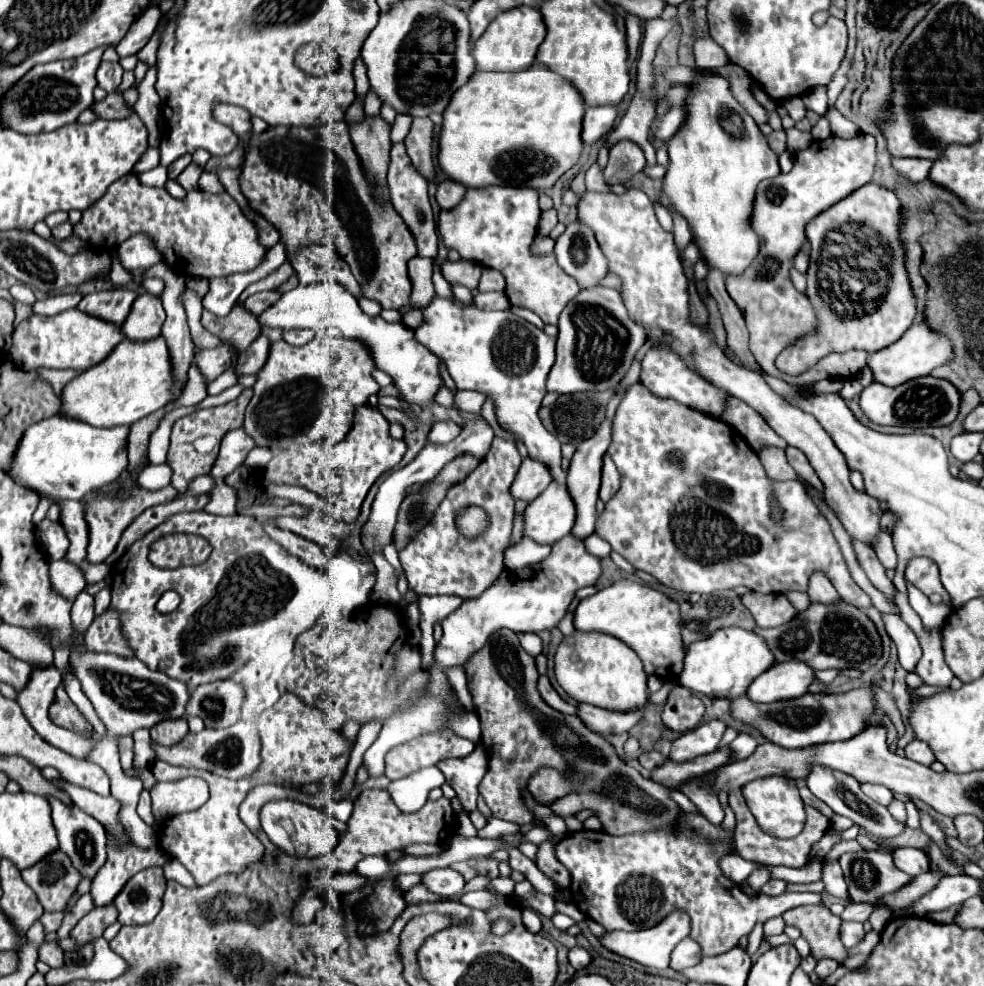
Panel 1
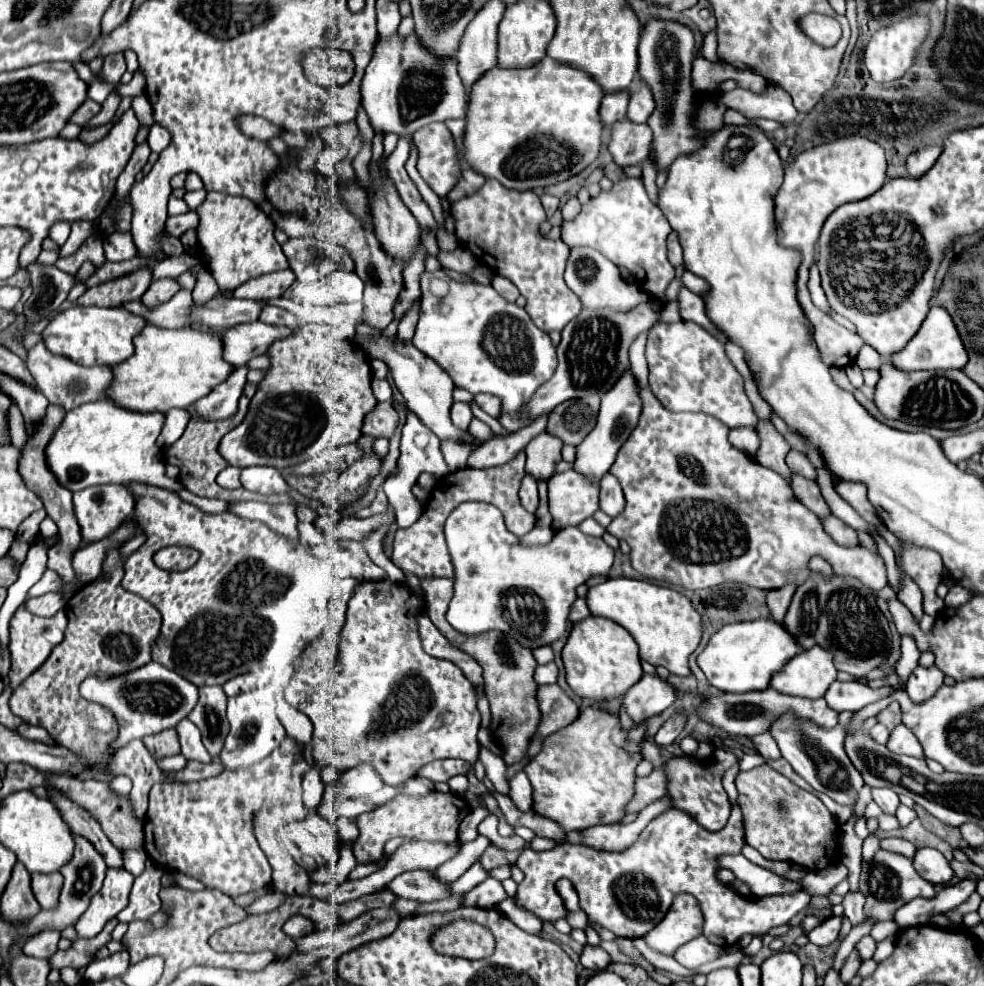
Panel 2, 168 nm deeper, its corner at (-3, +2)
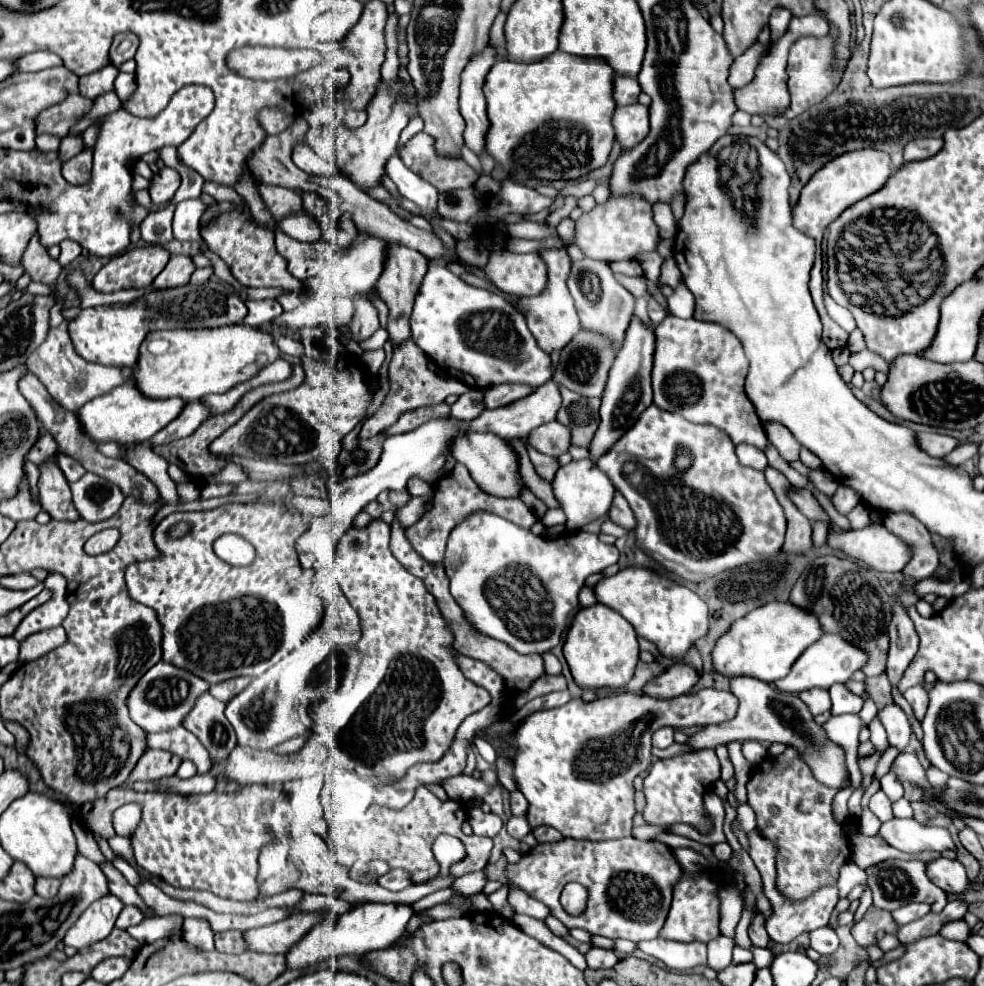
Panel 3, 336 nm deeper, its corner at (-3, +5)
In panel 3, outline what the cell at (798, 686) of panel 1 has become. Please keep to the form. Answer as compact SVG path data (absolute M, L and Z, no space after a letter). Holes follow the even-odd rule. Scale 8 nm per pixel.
M823 634L819 638L819 642L815 642L815 646L811 646L811 650L807 650L807 654L803 654L803 658L799 658L795 662L795 666L791 666L787 678L781 678L779 682L775 682L775 686L783 692L787 692L787 690L803 692L803 690L811 690L811 688L827 690L835 682L847 682L851 678L851 674L863 666L865 660L867 660L867 656L859 648L843 642L843 638L839 638L837 634Z

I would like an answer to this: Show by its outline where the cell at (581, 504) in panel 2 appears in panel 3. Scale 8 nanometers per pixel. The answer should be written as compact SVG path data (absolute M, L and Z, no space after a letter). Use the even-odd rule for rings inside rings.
M577 460L577 462L569 462L567 466L561 466L555 474L555 480L551 482L553 492L557 502L561 504L561 510L567 516L567 524L573 526L573 530L579 530L581 526L585 526L587 522L593 522L597 518L603 518L611 506L613 500L613 484L607 478L605 472L601 472L597 468L597 464L593 464L591 460Z

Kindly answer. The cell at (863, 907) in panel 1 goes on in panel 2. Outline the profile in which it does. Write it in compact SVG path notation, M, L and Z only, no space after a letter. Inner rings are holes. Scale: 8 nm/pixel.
M829 917L823 923L819 923L815 929L811 929L807 937L811 943L819 947L827 947L839 937L839 927L841 927L841 917Z

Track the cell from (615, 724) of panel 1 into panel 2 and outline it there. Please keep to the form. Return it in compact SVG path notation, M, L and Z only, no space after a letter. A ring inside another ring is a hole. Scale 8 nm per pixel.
M643 673L643 677L627 691L623 705L633 721L647 721L671 707L675 699L677 689L669 681L661 679L657 673Z

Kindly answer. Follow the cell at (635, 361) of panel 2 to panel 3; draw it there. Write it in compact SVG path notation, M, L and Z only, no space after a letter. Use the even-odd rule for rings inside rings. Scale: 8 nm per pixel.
M640 297L636 299L636 305L634 309L634 314L642 319L647 325L650 323L650 319L647 312L647 302L649 301L650 297Z

